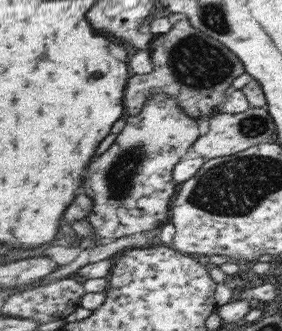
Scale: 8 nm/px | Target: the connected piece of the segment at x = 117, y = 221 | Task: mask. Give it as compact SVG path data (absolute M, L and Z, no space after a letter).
M157 93L147 100L143 112L136 116L127 116L126 126L111 151L103 153L97 161L91 163L89 171L85 173L83 187L89 197L93 197L94 212L87 217L94 227L94 233L108 240L115 240L133 234L151 231L155 227L162 227L169 221L169 207L171 197L175 195L177 183L174 180L175 166L181 157L202 137L204 129L197 124L197 118L185 114L177 100L169 98L167 93Z

